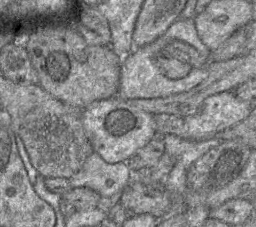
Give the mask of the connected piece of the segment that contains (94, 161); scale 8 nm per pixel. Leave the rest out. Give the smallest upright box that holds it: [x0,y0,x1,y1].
[69,152,133,199]

